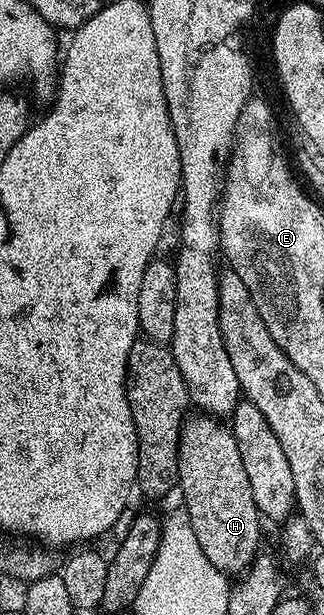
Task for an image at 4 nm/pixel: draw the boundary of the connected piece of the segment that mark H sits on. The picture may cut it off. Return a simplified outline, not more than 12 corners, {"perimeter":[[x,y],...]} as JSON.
{"perimeter":[[186,417],[179,494],[227,576],[257,559],[261,513],[220,417]]}

